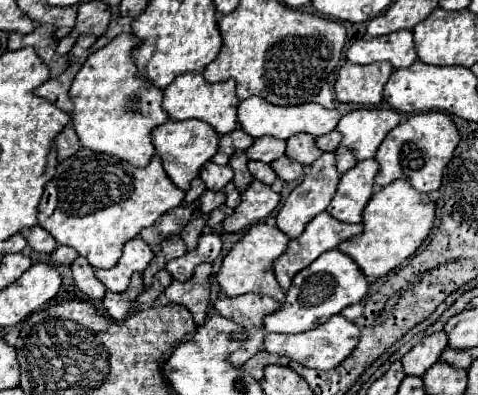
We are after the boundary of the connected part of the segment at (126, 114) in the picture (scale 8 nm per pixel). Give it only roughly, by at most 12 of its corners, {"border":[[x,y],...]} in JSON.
{"border":[[137,37],[91,53],[71,85],[83,147],[135,167],[169,115],[137,73]]}

